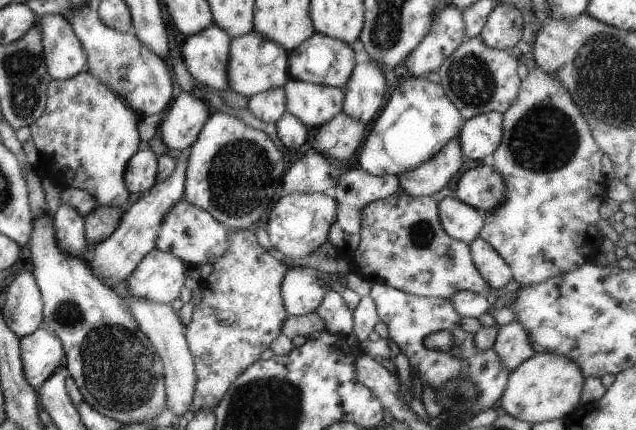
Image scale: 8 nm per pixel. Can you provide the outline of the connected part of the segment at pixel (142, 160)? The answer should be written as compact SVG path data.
M150 149L136 150L131 156L123 173L123 182L129 193L146 193L155 183L157 158Z

